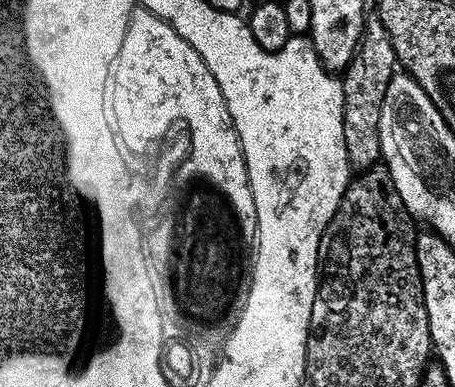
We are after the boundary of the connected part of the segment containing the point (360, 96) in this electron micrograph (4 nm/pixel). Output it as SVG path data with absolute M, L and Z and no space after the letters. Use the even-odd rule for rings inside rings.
M375 16L365 23L365 32L357 46L355 56L343 71L341 87L343 88L343 144L347 144L347 160L354 171L371 170L382 161L381 141L379 140L379 112L383 112L383 95L387 93L387 84L391 84L391 76L398 73L399 63L395 48L391 48L391 36L383 28L383 24Z

